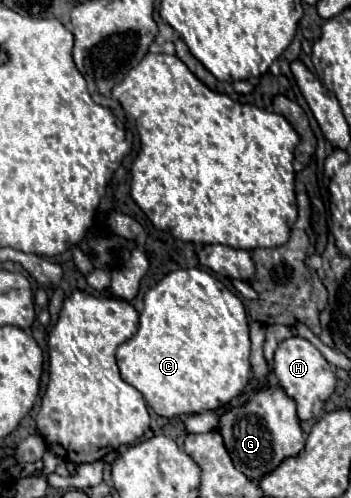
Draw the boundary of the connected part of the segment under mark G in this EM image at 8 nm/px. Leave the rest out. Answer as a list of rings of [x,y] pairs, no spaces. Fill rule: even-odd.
[[[266,384],[244,404],[232,406],[218,420],[218,432],[224,438],[224,446],[234,462],[234,466],[248,478],[272,472],[284,458],[296,456],[304,448],[304,432],[296,414],[296,402],[286,394],[282,386]]]

